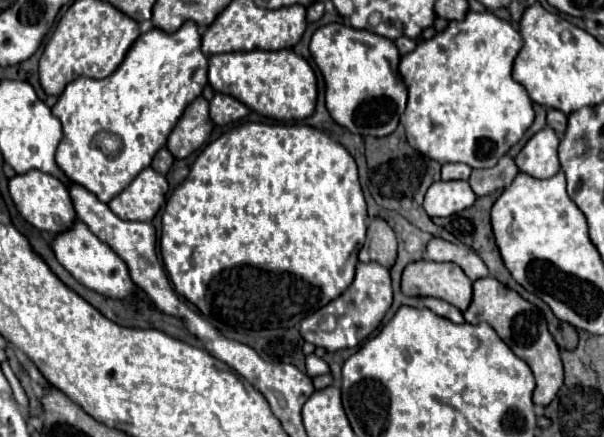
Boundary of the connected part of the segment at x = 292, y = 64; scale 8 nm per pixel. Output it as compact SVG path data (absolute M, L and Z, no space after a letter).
M291 49L281 51L233 51L209 57L209 85L217 93L229 93L263 117L277 121L299 121L313 113L317 81L309 63Z

